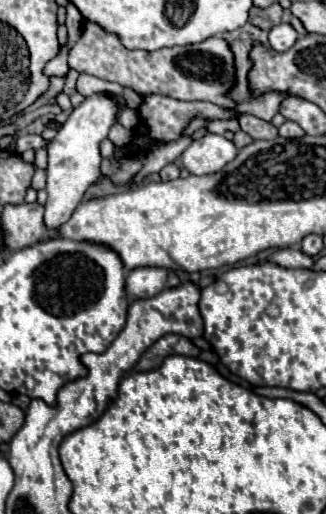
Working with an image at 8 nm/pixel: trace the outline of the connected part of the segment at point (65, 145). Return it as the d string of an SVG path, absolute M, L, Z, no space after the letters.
M98 92L88 96L78 108L74 108L74 112L68 116L68 120L64 122L62 130L56 132L54 140L50 144L46 144L42 140L42 136L30 136L30 134L22 134L16 138L16 150L18 154L23 153L28 148L48 148L48 200L44 204L44 222L46 222L46 230L54 232L58 230L62 224L66 224L70 220L70 216L74 214L76 206L82 202L84 192L88 190L90 184L94 184L94 180L100 176L100 142L108 136L110 128L114 124L118 124L118 116L124 110L124 106L120 106L118 96L108 94L108 92Z

